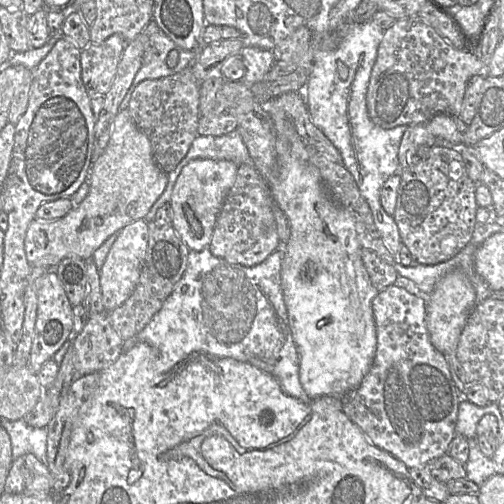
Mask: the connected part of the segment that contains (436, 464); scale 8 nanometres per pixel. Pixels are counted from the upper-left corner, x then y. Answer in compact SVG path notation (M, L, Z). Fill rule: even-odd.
M449 454L408 471L421 489L426 488L432 482L446 483L450 480L466 478L464 465L454 460Z

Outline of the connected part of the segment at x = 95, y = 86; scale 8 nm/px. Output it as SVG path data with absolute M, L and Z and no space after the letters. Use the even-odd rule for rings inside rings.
M114 34L100 44L89 44L81 50L81 78L90 98L103 97L109 91L128 42L130 41Z

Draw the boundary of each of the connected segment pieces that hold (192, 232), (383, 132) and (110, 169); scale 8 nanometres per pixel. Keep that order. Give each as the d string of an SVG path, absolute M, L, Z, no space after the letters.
M212 159L191 160L181 168L170 198L171 226L190 251L209 248L217 216L235 182L237 168L232 161Z
M373 21L357 25L336 49L318 53L306 85L297 92L305 101L313 124L341 153L343 164L372 211L383 242L396 257L404 243L394 217L381 205L380 192L387 179L402 170L398 152L408 125L382 128L371 120L367 108L369 80L383 36L384 31Z
M119 110L113 122L109 142L106 148L103 150L97 162L92 167L92 172L89 177L89 192L87 196L84 198L84 200L76 207L73 207L62 218L54 219L54 220L39 220L35 218L29 224L24 240L25 253L29 264L31 266L55 267L61 259L69 255L77 255L83 260L92 259L93 253L110 236L117 234L123 227L125 227L126 225L128 225L133 221L136 221L138 219L145 219L145 217L150 212L153 205L156 203L156 201L161 197L161 195L165 191L167 184L168 184L167 174L160 168L160 166L156 162L153 156L151 144L148 137L137 127L128 110Z

